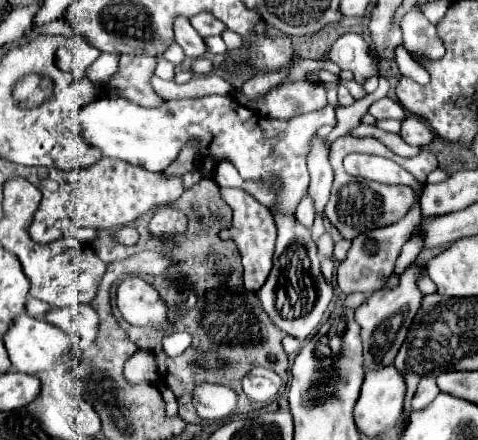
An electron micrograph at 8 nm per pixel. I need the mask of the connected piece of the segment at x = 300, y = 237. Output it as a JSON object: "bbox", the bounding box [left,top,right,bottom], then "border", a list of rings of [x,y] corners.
{"bbox":[258,215,332,341],"border":[[[276,215],[276,227],[278,239],[274,251],[274,267],[264,287],[258,291],[258,297],[262,301],[262,309],[278,329],[304,341],[320,325],[320,319],[332,299],[332,287],[320,275],[320,259],[316,255],[316,245],[310,237],[310,231],[296,219],[282,215]]]}

